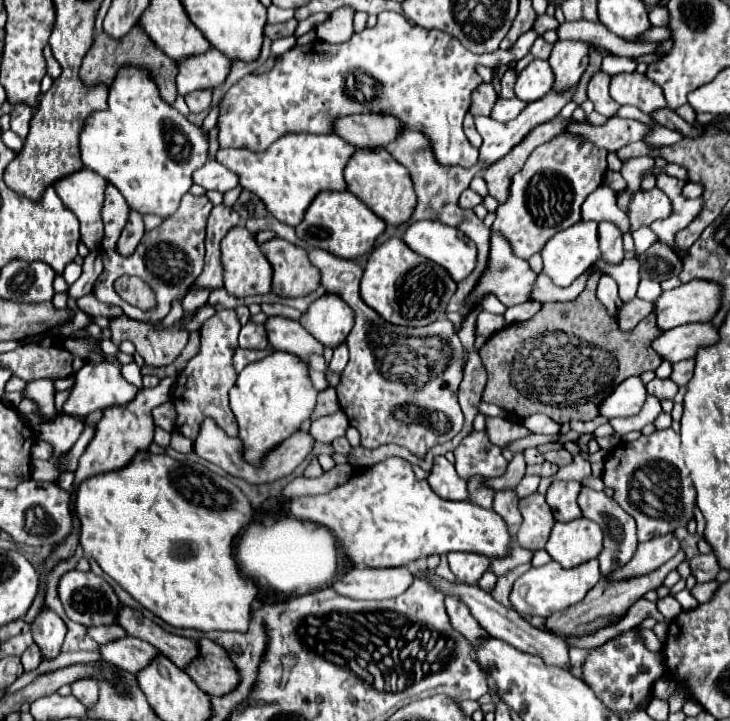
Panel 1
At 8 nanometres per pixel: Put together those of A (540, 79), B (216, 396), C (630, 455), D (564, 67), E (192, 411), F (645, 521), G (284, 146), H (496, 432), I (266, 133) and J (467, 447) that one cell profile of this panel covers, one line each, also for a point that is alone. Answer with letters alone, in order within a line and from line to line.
A
B E
C F
D
G
H
I
J

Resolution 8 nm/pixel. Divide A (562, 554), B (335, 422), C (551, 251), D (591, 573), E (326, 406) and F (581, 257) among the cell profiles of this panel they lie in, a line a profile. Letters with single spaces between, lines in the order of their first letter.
A
B
C F
D
E

